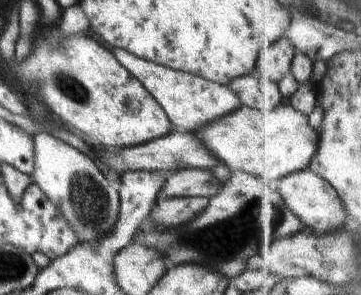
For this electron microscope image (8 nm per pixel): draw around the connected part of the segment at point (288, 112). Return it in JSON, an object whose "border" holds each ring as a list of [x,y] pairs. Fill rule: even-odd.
{"border":[[[287,101],[276,110],[256,110],[242,106],[236,112],[226,114],[194,132],[208,152],[231,172],[241,170],[250,176],[275,182],[287,175],[310,169],[310,164],[320,150],[321,135],[321,131],[312,126],[310,116]]]}

